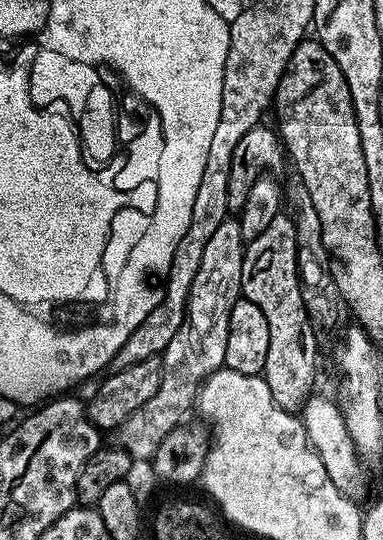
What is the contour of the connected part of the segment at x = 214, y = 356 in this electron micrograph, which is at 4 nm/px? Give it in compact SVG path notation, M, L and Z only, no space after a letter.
M228 217L215 230L215 234L209 238L203 252L203 260L199 263L199 275L195 275L195 283L191 285L191 295L187 303L187 311L183 319L183 327L175 331L175 339L167 343L164 353L161 354L161 382L159 391L139 407L116 430L120 448L126 449L129 456L138 462L148 462L155 455L159 443L171 435L171 431L178 428L186 420L185 412L192 410L197 403L197 393L201 385L210 377L216 369L222 368L227 355L227 327L231 323L231 309L237 301L242 300L241 280L243 279L243 259L245 258L245 246L247 242L242 235L241 222L238 218Z

